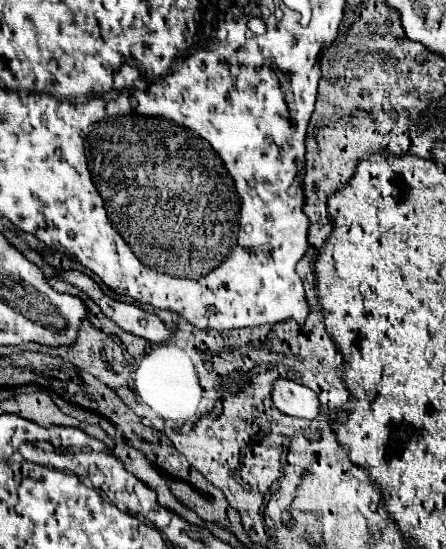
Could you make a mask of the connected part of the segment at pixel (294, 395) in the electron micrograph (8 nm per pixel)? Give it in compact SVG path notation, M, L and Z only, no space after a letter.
M277 378L273 382L271 398L273 398L273 404L283 414L289 414L289 416L315 418L317 410L319 410L317 394L311 388L307 388L299 382L293 382L289 378Z

